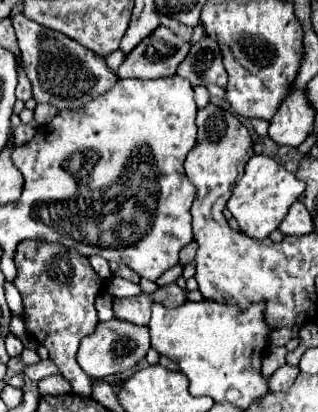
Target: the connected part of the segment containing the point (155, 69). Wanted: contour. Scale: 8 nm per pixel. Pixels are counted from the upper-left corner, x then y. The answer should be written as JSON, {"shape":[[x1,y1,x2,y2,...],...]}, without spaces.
{"shape":[[158,26,146,36,132,54,120,64,118,78,160,78,176,74,178,64,188,56,190,44,170,32,166,26]]}

